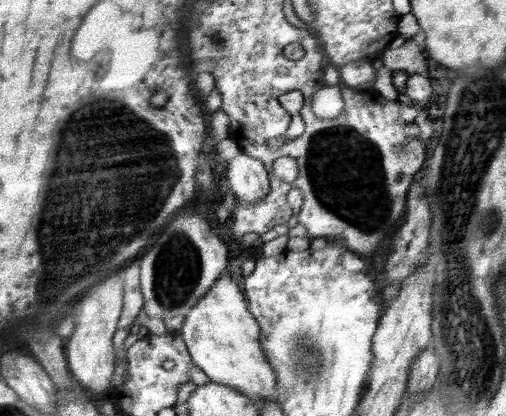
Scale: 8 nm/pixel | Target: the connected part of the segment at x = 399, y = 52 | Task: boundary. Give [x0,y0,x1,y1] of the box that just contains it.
[381,39,429,77]

